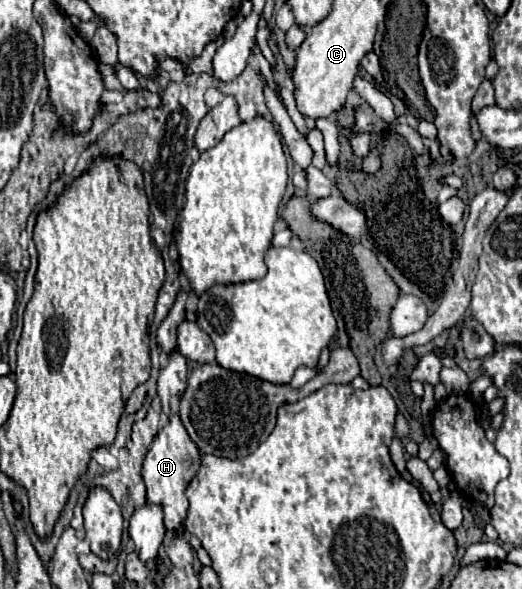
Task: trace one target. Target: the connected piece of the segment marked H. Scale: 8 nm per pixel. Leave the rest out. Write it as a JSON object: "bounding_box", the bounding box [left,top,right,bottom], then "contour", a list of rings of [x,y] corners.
{"bounding_box":[142,414,200,530],"contour":[[[178,414],[170,416],[164,428],[154,436],[142,468],[142,480],[148,490],[148,502],[160,504],[164,508],[164,524],[168,530],[182,530],[182,522],[188,510],[188,498],[184,492],[192,482],[194,474],[198,472],[198,466],[200,466],[198,446],[194,446],[194,442],[186,434],[180,416]]]}

